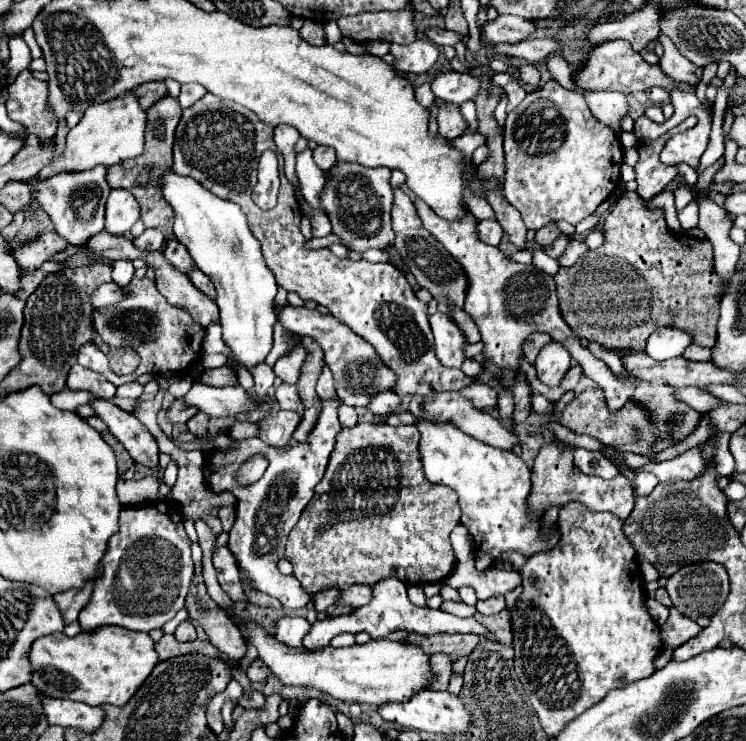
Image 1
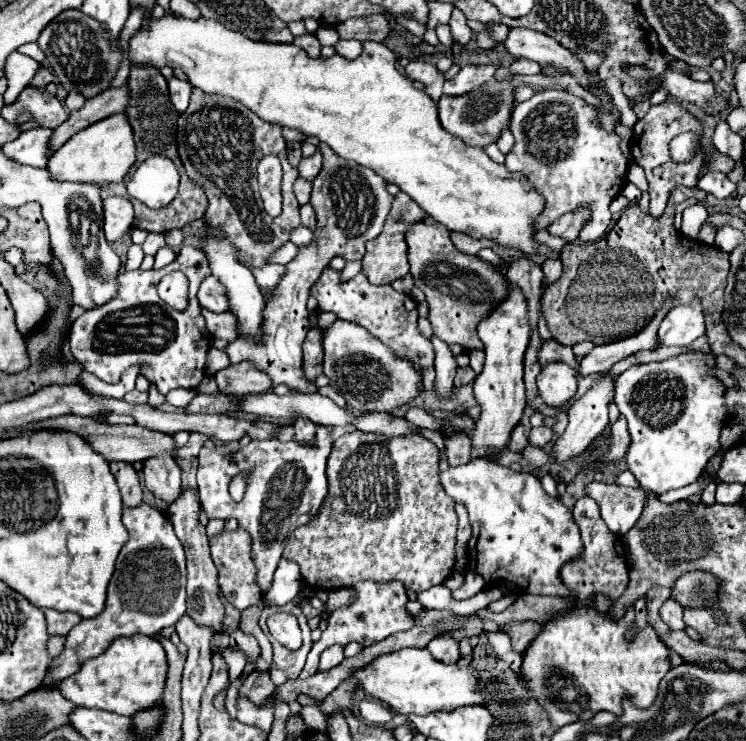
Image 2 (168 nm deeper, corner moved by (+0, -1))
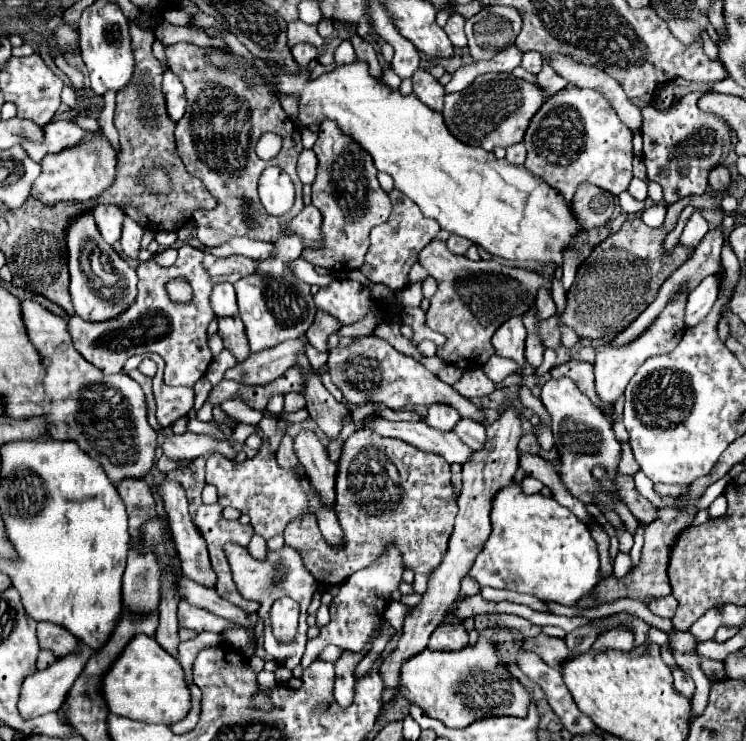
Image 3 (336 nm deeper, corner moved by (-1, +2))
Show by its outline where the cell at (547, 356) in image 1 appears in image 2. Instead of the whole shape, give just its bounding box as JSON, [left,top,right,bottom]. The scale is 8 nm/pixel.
[537,364,577,408]

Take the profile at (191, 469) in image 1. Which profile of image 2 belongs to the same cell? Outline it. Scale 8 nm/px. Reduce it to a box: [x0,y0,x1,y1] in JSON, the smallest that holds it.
[169,490,225,634]

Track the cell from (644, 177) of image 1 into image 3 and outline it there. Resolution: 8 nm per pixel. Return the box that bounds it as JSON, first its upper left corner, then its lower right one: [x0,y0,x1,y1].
[642,89,730,203]

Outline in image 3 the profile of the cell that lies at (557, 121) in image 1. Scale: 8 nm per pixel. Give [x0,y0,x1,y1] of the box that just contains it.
[524,87,632,201]

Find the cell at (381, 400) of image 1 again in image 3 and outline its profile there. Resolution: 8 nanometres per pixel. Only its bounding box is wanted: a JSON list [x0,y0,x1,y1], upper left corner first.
[454,419,486,449]

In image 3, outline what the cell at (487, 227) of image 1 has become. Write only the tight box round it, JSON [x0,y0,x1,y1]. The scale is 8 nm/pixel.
[446,235,472,255]

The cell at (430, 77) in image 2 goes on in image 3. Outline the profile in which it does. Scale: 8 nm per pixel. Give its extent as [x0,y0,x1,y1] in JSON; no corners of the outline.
[412,67,446,111]

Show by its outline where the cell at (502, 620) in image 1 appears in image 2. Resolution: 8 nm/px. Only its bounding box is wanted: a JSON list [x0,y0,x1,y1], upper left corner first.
[505,622,541,652]

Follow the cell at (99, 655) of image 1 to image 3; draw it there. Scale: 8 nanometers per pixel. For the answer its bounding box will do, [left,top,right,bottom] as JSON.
[100,633,190,725]

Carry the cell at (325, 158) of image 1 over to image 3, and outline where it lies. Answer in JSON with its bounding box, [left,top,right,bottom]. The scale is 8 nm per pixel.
[298,149,318,185]

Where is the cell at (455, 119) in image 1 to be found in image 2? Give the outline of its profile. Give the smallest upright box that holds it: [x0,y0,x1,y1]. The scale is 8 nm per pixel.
[439,80,515,146]

